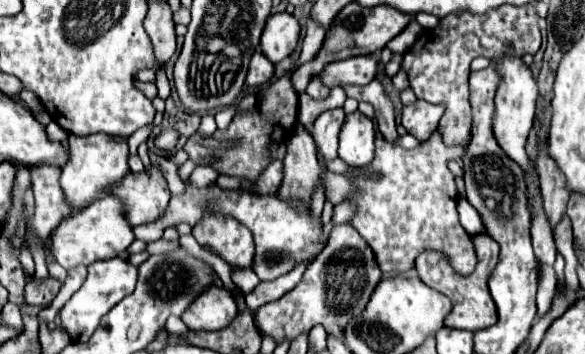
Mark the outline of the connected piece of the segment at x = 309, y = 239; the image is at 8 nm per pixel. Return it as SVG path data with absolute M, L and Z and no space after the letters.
M188 180L186 184L186 192L180 196L172 196L168 208L164 210L164 214L148 224L142 226L134 226L134 236L144 240L144 242L152 242L162 238L162 232L168 226L180 224L180 222L188 222L190 226L194 226L196 222L200 222L200 218L204 218L206 210L218 212L218 214L226 214L236 218L240 224L244 224L252 236L254 236L254 260L252 260L252 270L256 272L256 276L260 280L276 280L282 274L288 274L296 264L308 260L308 254L320 254L324 248L324 238L322 238L322 222L312 218L312 210L310 206L292 206L290 202L284 202L278 194L278 190L274 194L258 194L254 190L220 190L218 186L210 184L206 188L196 188L192 186Z

